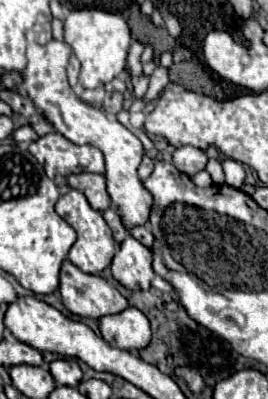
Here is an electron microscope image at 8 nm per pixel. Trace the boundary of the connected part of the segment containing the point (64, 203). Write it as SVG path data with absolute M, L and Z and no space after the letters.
M70 189L68 193L64 193L58 203L56 203L56 213L76 231L78 239L76 243L72 245L70 253L68 253L68 259L78 267L82 269L84 273L100 273L102 269L106 269L114 257L114 251L116 251L116 241L112 237L112 231L110 227L106 225L104 217L100 211L92 209L90 203L86 201L84 193L78 191L78 189Z

